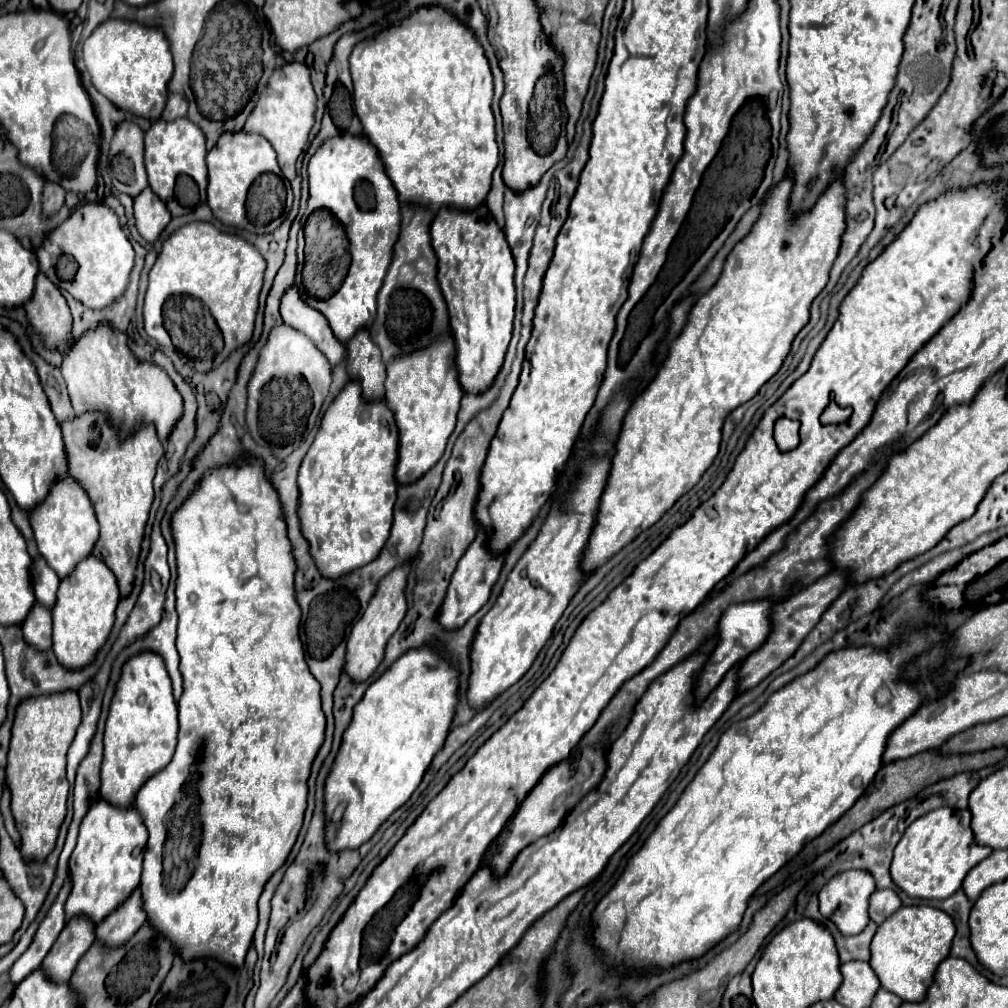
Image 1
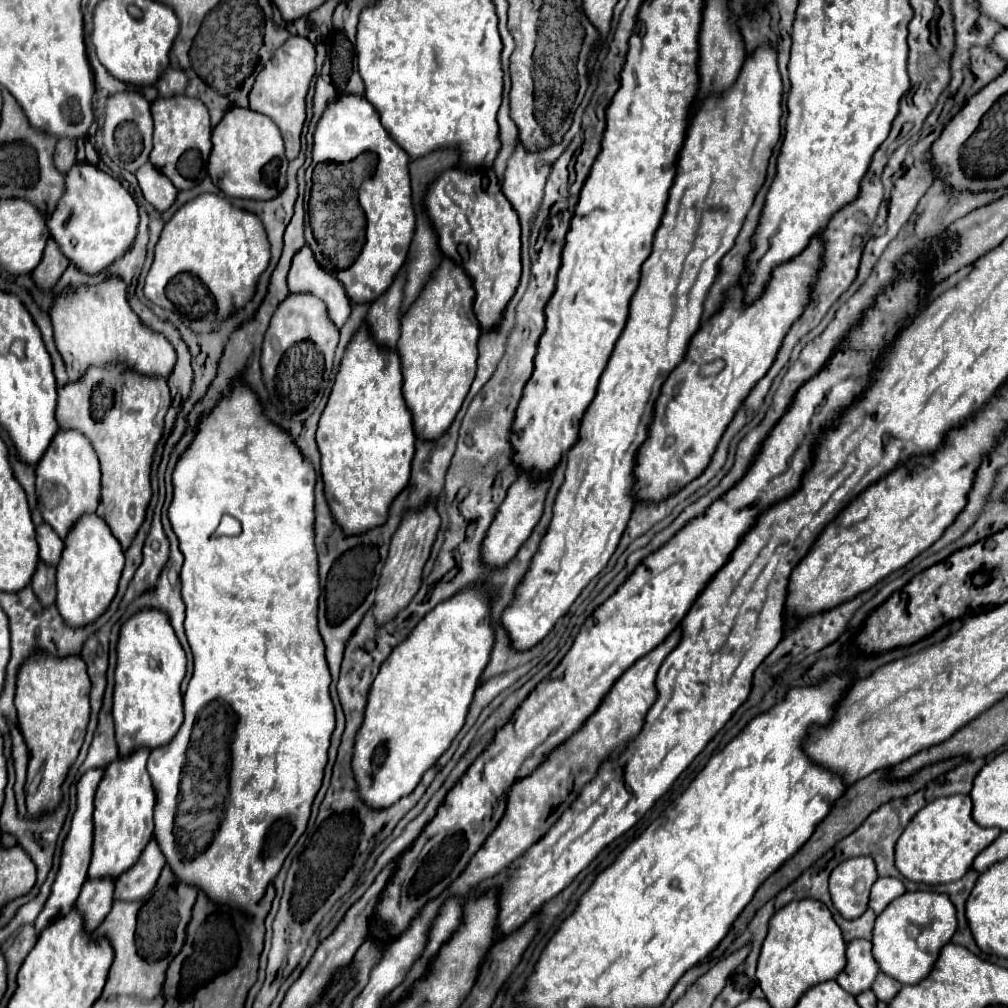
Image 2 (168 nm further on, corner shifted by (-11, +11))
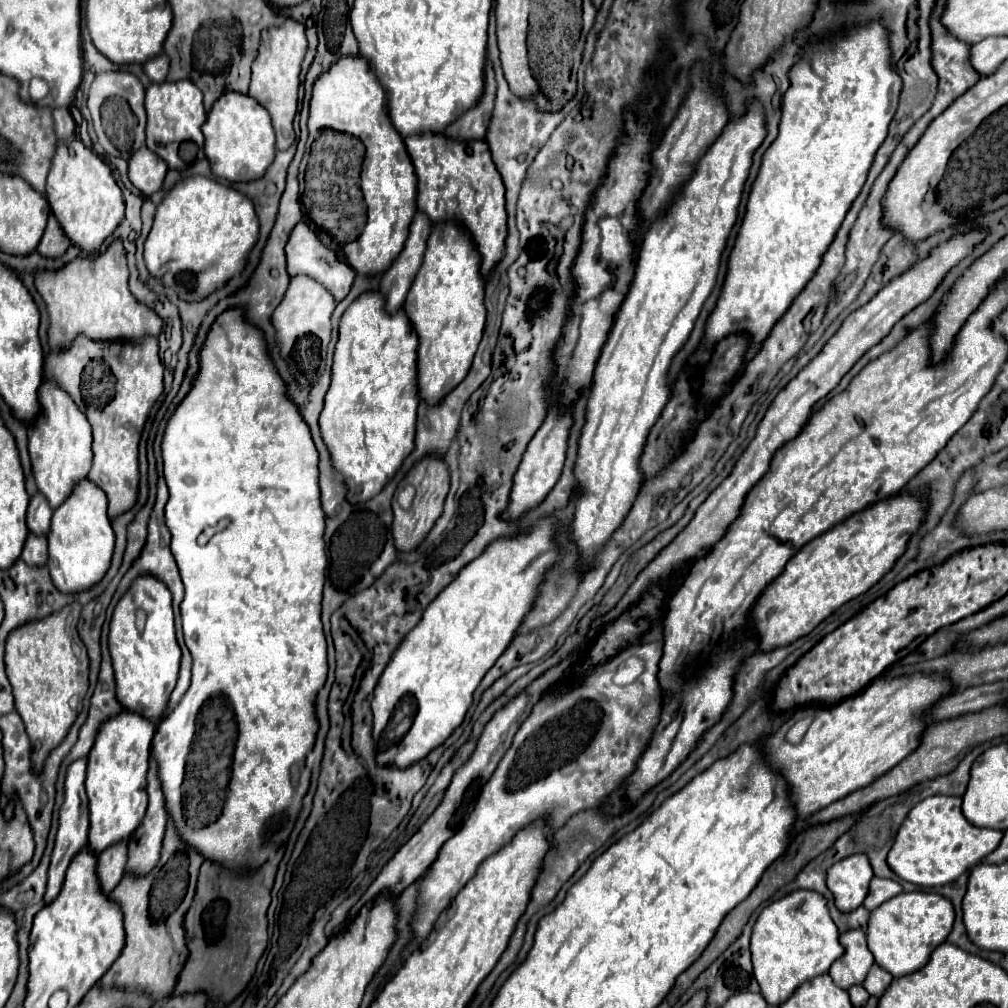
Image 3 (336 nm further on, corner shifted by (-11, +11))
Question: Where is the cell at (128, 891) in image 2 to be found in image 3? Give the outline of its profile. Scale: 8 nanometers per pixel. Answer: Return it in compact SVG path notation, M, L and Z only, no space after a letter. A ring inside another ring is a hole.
M151 756L149 758L149 776L147 776L147 794L149 794L149 806L143 822L139 824L137 832L131 834L129 840L129 862L127 870L133 870L135 874L149 872L151 866L157 864L159 852L161 852L161 842L165 834L165 822L167 822L167 812L165 812L165 798L161 790L161 780L157 776L157 762Z

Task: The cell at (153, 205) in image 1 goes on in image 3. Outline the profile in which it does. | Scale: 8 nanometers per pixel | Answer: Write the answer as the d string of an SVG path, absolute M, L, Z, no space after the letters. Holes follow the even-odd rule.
M145 146L133 152L129 158L129 180L143 194L157 192L163 184L165 172L167 172L167 162Z

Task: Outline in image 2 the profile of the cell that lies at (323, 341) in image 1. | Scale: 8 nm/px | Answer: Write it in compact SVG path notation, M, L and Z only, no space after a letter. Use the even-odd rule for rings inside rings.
M307 244L299 254L295 254L287 282L291 294L313 294L323 300L329 318L337 328L341 328L349 320L351 302L347 300L343 286L333 280L331 272L321 270Z

